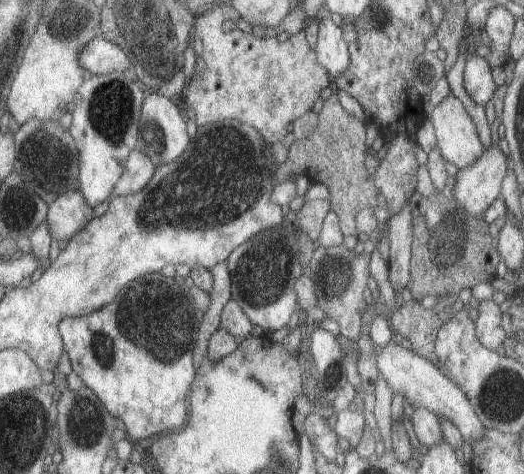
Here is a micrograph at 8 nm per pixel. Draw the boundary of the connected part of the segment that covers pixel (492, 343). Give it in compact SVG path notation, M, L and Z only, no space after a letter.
M483 301L479 303L479 317L477 317L477 337L481 341L481 345L485 345L487 349L497 349L499 345L503 345L503 339L507 337L505 329L503 329L503 313L499 311L499 305L493 301Z

